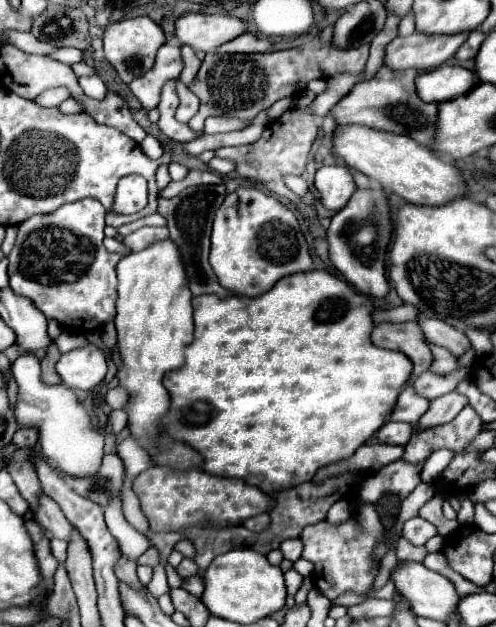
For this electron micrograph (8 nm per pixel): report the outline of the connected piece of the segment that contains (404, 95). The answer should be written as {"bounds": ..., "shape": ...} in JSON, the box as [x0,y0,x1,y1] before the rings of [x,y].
{"bounds":[331,65,437,145],"shape":[[[383,65],[377,75],[369,81],[357,83],[331,111],[337,125],[365,125],[377,131],[387,131],[387,133],[397,133],[397,135],[407,135],[415,139],[421,145],[429,145],[435,133],[435,115],[437,115],[437,105],[435,103],[425,103],[417,97],[415,93],[415,79],[417,71],[407,69],[407,71],[393,71],[387,65]]]}

